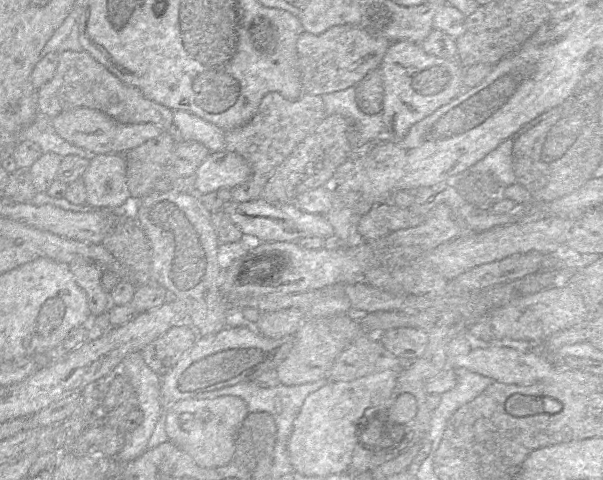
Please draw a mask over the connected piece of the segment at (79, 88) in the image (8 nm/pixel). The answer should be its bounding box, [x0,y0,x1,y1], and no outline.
[36,50,173,130]

